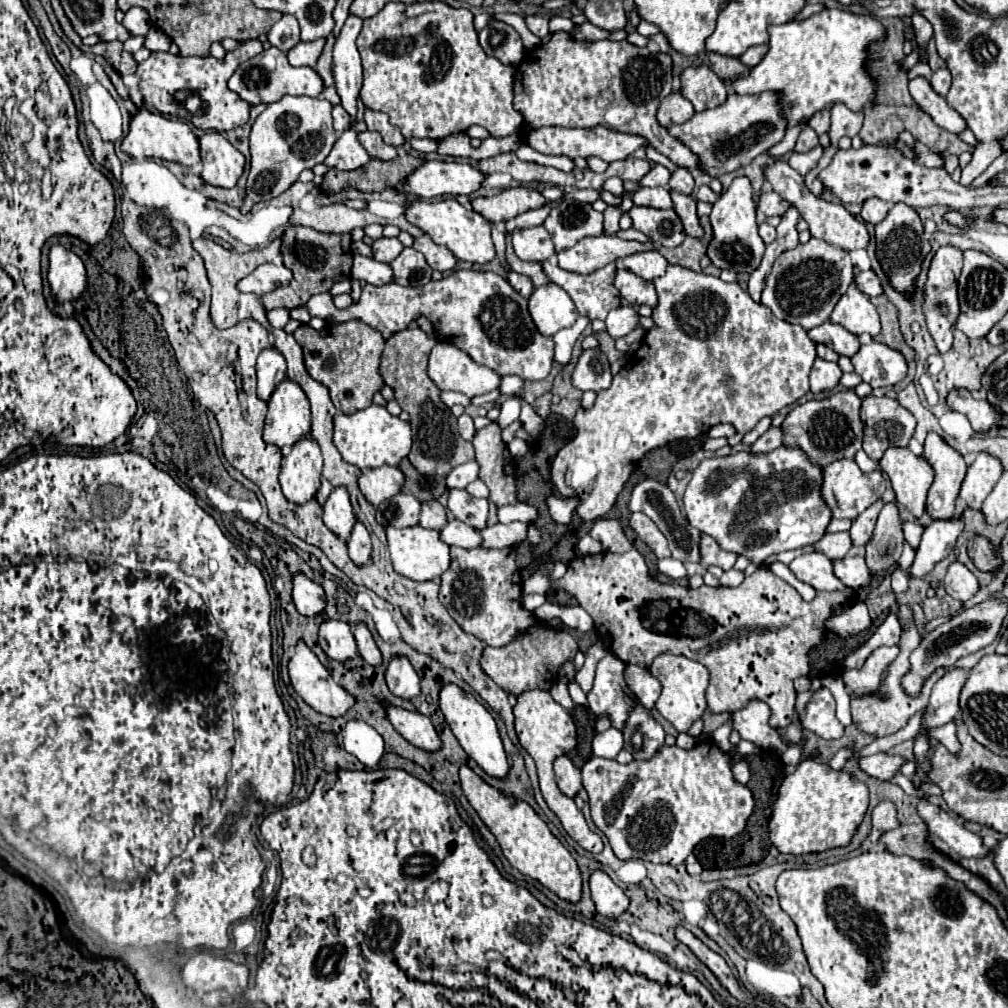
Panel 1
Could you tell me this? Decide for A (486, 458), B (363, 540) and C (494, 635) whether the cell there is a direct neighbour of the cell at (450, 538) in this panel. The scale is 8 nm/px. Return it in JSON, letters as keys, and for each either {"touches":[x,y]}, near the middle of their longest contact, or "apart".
{"A":"apart","B":"apart","C":{"touches":[465,548]}}

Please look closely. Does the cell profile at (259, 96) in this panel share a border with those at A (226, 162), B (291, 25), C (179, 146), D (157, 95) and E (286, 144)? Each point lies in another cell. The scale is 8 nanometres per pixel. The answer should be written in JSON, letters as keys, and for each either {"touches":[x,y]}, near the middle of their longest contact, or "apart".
{"A":"apart","B":{"touches":[279,49]},"C":"apart","D":{"touches":[233,74]},"E":{"touches":[293,95]}}

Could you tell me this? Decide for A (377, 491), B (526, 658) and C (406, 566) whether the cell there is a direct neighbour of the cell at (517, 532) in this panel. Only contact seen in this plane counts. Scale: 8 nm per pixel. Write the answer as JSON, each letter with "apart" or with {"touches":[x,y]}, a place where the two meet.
{"A":"apart","B":"apart","C":"apart"}

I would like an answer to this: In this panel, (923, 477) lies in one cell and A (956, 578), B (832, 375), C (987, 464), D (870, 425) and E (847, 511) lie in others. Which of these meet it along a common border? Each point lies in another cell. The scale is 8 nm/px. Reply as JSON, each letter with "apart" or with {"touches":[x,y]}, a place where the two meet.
{"A":"apart","B":"apart","C":"apart","D":{"touches":[889,448]},"E":{"touches":[883,473]}}

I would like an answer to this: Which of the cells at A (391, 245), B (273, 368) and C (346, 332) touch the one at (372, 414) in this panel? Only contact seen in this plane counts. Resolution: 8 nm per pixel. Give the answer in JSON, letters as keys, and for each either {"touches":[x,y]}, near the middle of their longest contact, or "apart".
{"A":"apart","B":"apart","C":{"touches":[355,412]}}

